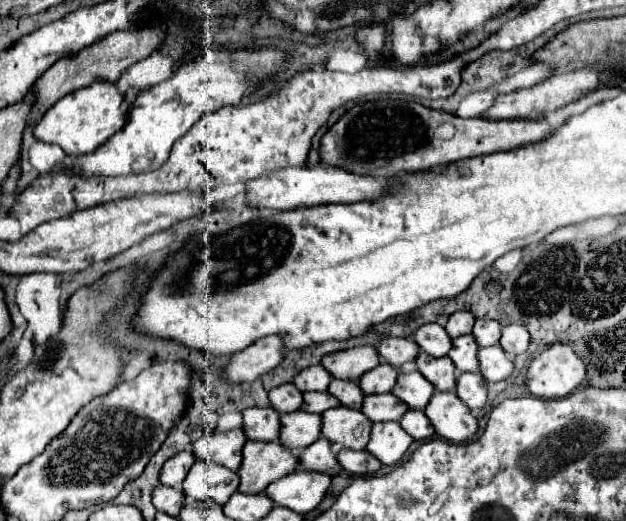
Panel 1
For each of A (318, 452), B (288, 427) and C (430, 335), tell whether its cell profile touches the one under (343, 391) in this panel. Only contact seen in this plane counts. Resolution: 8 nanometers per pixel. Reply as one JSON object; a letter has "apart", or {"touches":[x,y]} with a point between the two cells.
{"A":"apart","B":"apart","C":"apart"}

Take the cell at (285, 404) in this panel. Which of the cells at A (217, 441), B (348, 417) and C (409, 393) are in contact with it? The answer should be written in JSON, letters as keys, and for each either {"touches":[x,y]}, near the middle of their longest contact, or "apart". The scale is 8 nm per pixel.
{"A":"apart","B":"apart","C":"apart"}

